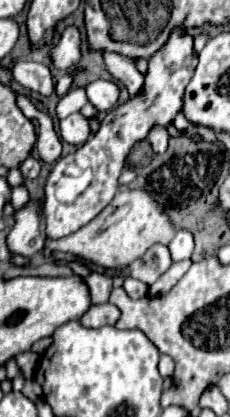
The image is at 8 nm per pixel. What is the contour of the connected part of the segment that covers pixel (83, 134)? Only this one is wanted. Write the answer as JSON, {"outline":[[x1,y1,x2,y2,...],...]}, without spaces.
{"outline":[[75,112,65,120,61,120,59,128,61,128,61,138,75,146,85,144,85,140,91,136,91,120,81,112]]}

